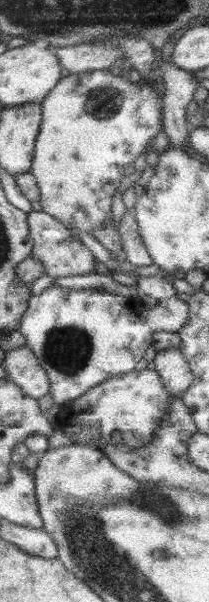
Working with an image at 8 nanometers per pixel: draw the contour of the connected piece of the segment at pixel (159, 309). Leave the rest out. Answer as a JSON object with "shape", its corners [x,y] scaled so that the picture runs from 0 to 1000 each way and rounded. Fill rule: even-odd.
{"shape":[[[263,470],[196,488],[153,492],[139,517],[120,520],[100,540],[100,553],[129,563],[134,576],[177,586],[215,613],[234,616],[249,636],[249,656],[273,673],[349,669],[388,663],[407,653],[440,650],[474,638],[541,630],[589,620],[632,618],[694,593],[713,576],[737,573],[737,558],[761,550],[861,551],[919,532],[909,503],[809,493],[766,497],[722,513],[694,510],[684,527],[684,503],[675,488],[646,493],[541,490],[483,480],[325,478]]]}

